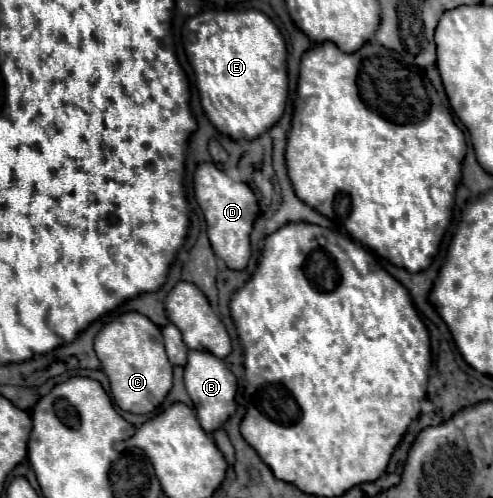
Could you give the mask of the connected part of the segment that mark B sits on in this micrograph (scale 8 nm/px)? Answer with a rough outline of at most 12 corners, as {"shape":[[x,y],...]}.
{"shape":[[189,351],[183,381],[207,433],[235,411],[237,379]]}

